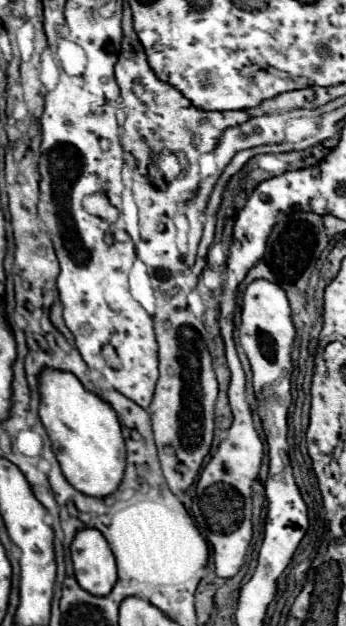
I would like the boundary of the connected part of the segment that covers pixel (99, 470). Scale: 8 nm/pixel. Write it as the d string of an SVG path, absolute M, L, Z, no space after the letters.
M43 368L39 374L39 418L49 434L63 476L89 496L107 496L117 490L125 472L125 442L115 410L109 402L83 388L73 372Z

